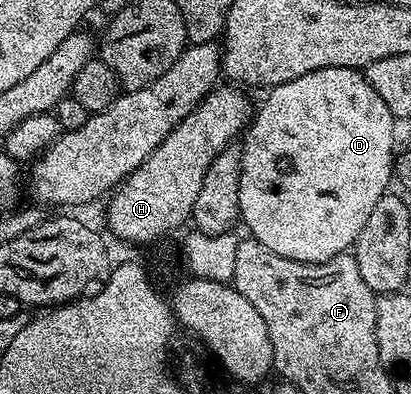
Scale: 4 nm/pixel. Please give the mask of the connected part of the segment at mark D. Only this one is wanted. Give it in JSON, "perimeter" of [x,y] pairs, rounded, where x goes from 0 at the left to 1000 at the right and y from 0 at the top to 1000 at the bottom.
{"perimeter":[[[786,173],[766,183],[747,183],[718,203],[708,203],[686,218],[662,221],[652,231],[637,269],[623,272],[620,287],[594,332],[591,368],[586,371],[586,447],[582,457],[582,528],[586,530],[584,561],[596,563],[603,591],[630,619],[659,629],[679,650],[698,660],[720,665],[793,665],[815,650],[842,642],[869,612],[873,589],[883,589],[883,569],[893,569],[893,556],[903,548],[912,518],[949,480],[951,454],[961,442],[961,378],[956,381],[956,317],[961,302],[951,274],[932,264],[922,234],[903,223],[903,213],[891,203],[886,185],[854,173]]]}

